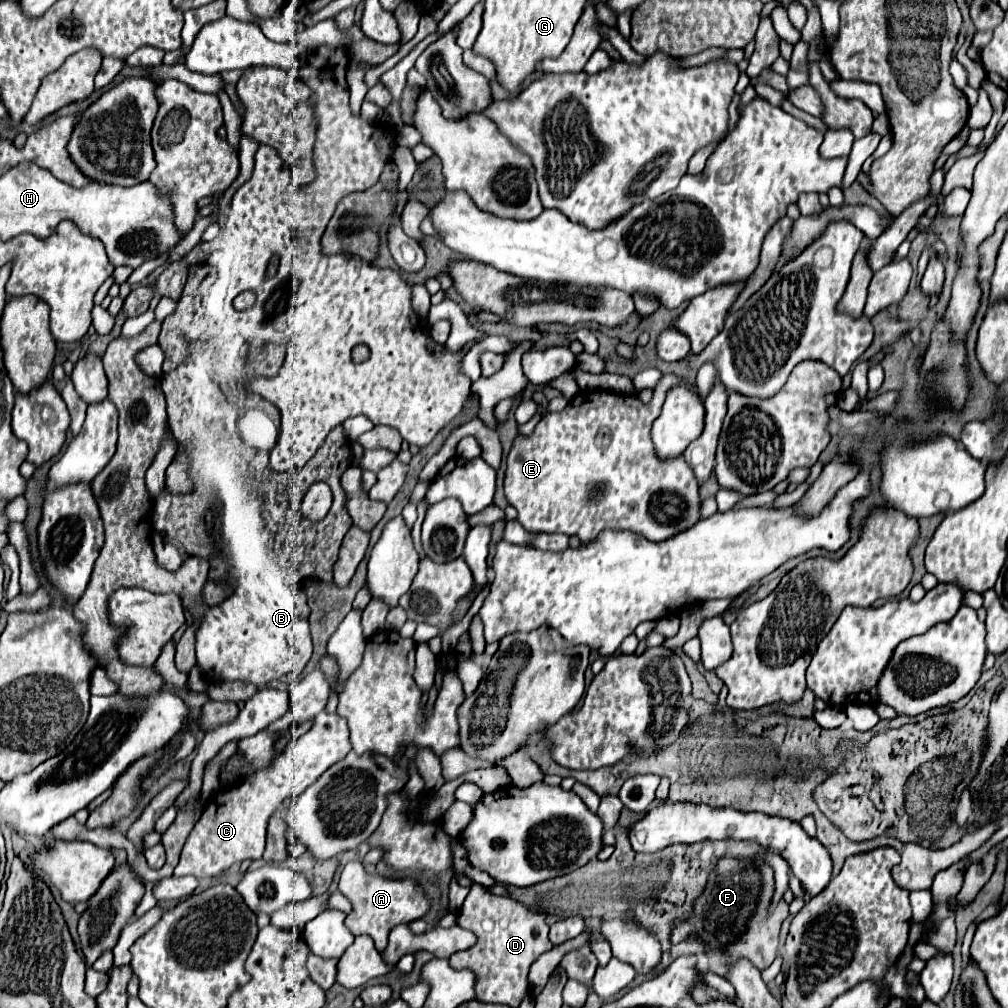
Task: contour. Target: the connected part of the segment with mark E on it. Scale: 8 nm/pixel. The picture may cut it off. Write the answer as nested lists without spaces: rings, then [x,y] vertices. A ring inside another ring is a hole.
[[[665,375],[659,385],[655,387],[655,395],[651,399],[651,403],[643,405],[641,401],[635,401],[633,403],[627,399],[627,395],[621,395],[621,393],[611,393],[611,391],[581,391],[579,395],[575,395],[569,405],[559,411],[559,413],[545,413],[541,417],[541,421],[537,423],[537,427],[533,429],[531,435],[517,435],[513,439],[513,445],[511,445],[511,451],[507,455],[507,471],[505,471],[505,497],[507,501],[517,509],[517,519],[519,523],[527,529],[527,531],[545,531],[545,533],[565,533],[565,535],[579,535],[581,541],[591,541],[595,539],[601,531],[605,529],[625,529],[625,531],[635,531],[643,537],[647,537],[649,541],[663,541],[663,539],[669,539],[671,535],[679,533],[679,531],[685,531],[689,529],[691,525],[695,525],[699,521],[699,487],[697,487],[697,479],[691,471],[691,467],[687,465],[683,455],[675,458],[668,459],[666,461],[659,461],[655,451],[653,451],[653,443],[651,443],[651,423],[659,417],[659,411],[661,411],[661,405],[665,401],[665,395],[671,387],[675,385],[687,385],[687,387],[693,387],[693,383],[689,383],[687,379],[679,377],[679,375]]]

